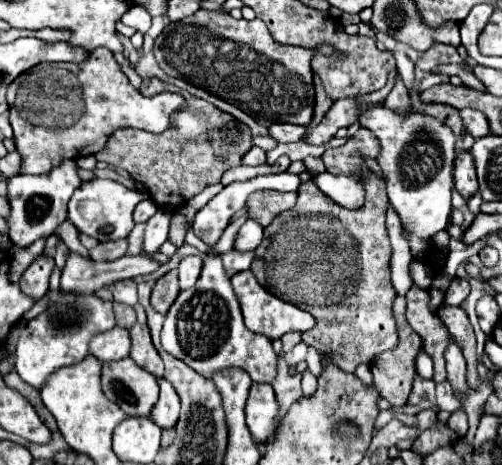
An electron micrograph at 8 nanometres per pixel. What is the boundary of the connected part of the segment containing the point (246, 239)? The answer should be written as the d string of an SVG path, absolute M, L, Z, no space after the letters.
M248 219L248 221L240 227L240 231L238 231L234 249L236 249L236 251L256 249L258 243L262 241L262 233L264 233L264 227L262 227L256 219Z

